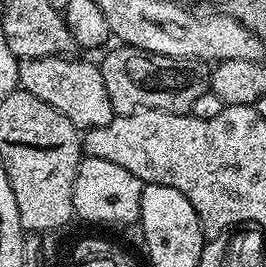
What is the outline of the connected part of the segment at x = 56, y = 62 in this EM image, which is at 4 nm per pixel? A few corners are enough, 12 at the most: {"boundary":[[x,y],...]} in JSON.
{"boundary":[[21,60],[19,88],[77,130],[114,114],[95,60]]}

